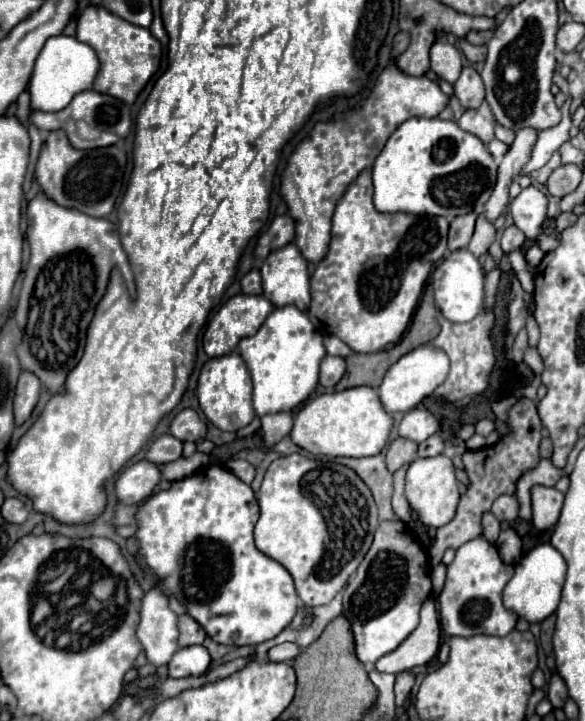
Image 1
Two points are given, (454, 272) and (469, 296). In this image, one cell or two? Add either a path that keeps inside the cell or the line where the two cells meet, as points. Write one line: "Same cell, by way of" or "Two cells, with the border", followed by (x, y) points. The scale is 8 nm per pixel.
Same cell, by way of (467, 284)

